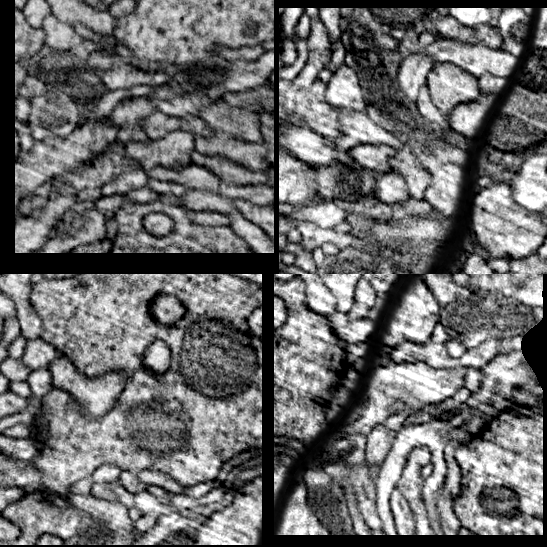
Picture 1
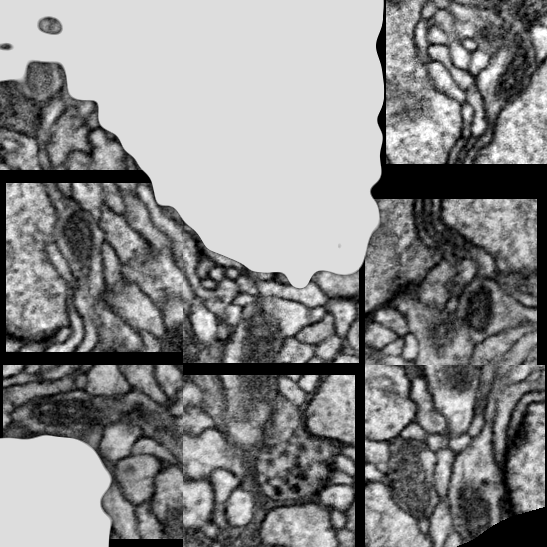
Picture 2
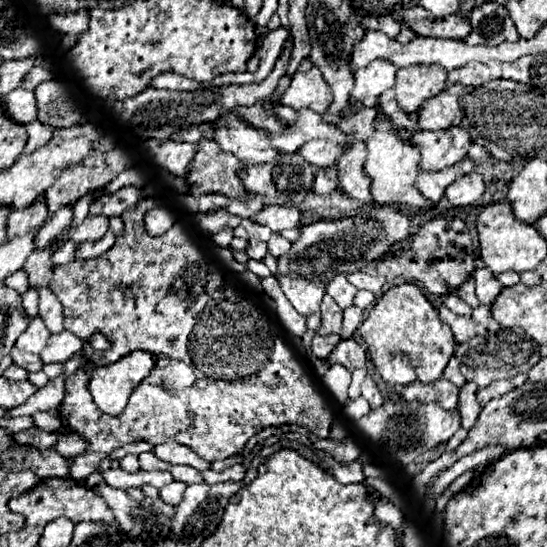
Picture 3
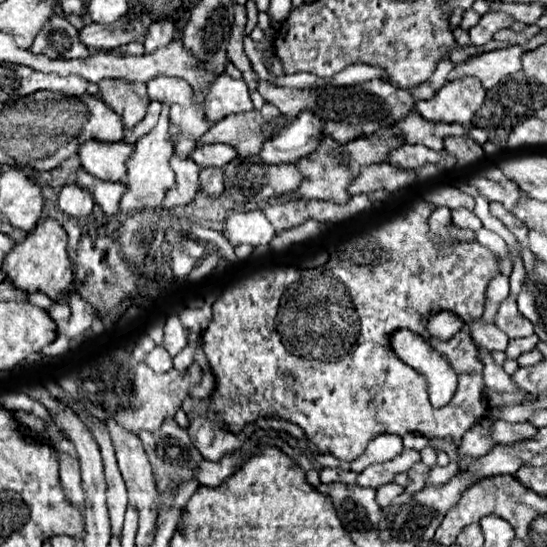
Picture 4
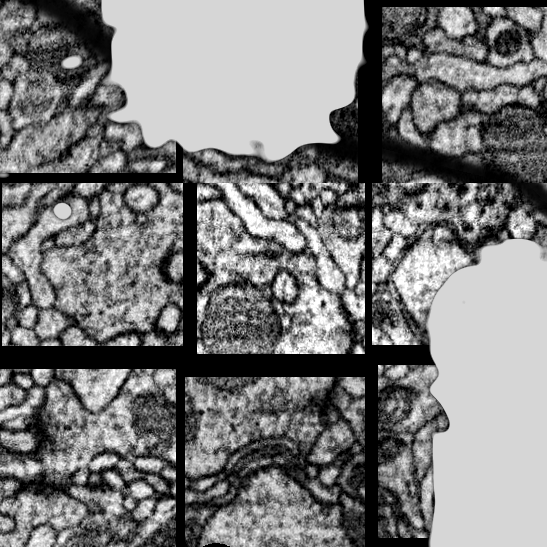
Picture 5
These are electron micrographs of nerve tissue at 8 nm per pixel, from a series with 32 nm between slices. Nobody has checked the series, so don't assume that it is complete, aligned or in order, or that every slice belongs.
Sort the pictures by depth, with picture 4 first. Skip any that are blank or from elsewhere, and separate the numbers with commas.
4, 3, 2, 5, 1

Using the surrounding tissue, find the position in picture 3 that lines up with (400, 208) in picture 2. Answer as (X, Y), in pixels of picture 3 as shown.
(261, 416)

